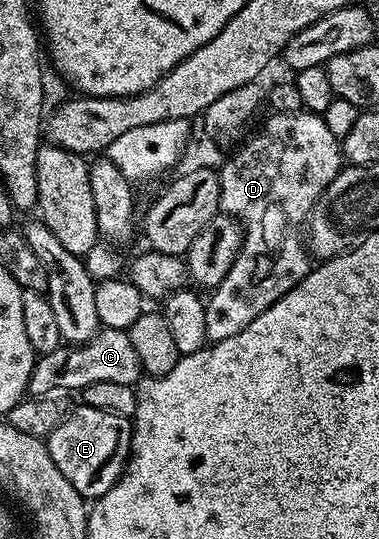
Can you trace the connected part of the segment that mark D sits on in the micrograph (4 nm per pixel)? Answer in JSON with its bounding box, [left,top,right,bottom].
[205,110,345,343]

